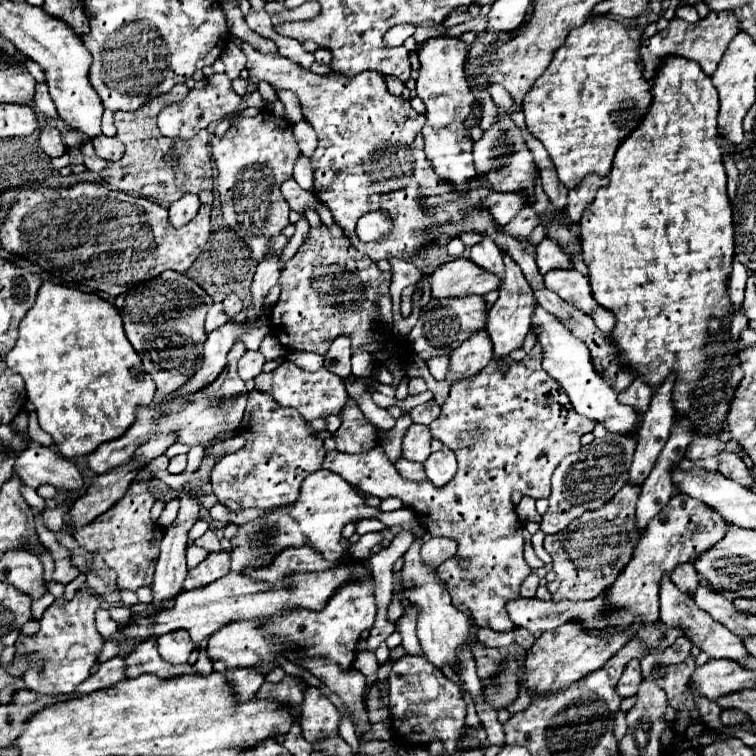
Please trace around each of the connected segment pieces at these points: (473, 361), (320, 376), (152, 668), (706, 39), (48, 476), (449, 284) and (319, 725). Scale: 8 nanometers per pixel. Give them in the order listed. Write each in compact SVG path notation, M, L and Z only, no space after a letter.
M478 332L472 340L466 340L450 356L450 370L446 374L448 382L458 382L476 376L492 360L492 342L486 332Z
M284 360L274 372L262 372L254 378L256 390L268 392L280 406L296 408L304 420L314 420L314 418L326 418L330 414L338 414L344 404L346 404L346 388L342 378L330 374L326 368L320 368L316 372L308 372L298 368L294 362Z
M146 640L146 644L136 644L130 654L126 654L126 678L136 678L140 674L154 674L158 678L174 678L180 674L192 674L194 668L190 664L168 664L154 650L156 640Z
M710 12L708 18L696 22L696 24L688 24L686 20L678 20L672 18L668 30L662 30L658 34L654 34L652 38L644 40L640 46L640 54L642 54L642 66L644 66L644 76L648 80L652 80L656 76L656 70L660 68L660 64L664 62L666 56L680 56L680 58L688 58L700 64L700 68L712 76L720 56L724 56L730 40L738 34L736 28L736 18L730 12Z
M30 442L16 454L14 474L32 488L42 484L50 484L60 492L78 492L82 488L78 468L38 442Z
M468 258L450 260L430 274L432 298L462 298L470 294L486 296L496 288L496 276L484 272L484 268L472 264Z
M308 686L308 692L302 702L302 734L314 744L316 740L330 738L338 734L340 712L336 706L318 690Z

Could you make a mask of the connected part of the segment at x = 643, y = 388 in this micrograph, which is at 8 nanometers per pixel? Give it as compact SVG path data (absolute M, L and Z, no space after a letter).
M636 378L630 388L626 392L622 392L618 396L620 404L626 404L626 406L632 406L638 414L644 414L650 406L650 400L652 400L652 390L648 384L644 384L642 378Z

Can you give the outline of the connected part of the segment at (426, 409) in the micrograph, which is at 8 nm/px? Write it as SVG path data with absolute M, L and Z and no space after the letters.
M430 402L430 404L420 404L414 410L410 410L410 416L414 422L418 424L430 424L432 420L436 420L440 414L440 404L438 402Z

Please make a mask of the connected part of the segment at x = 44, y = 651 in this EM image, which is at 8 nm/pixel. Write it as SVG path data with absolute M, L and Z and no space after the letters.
M80 590L70 602L64 598L54 600L54 604L44 612L40 620L40 632L36 636L28 638L20 634L16 642L16 658L34 656L32 668L28 668L24 674L28 690L36 694L70 694L90 676L90 668L96 664L96 658L104 646L104 640L94 626L94 612L98 606L98 596Z

